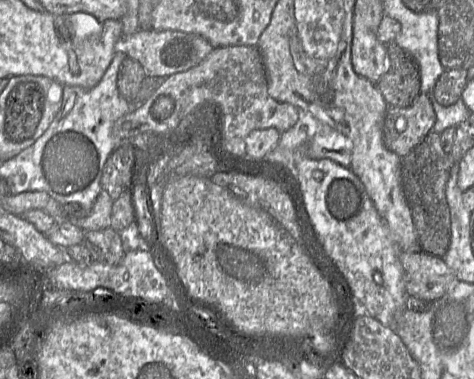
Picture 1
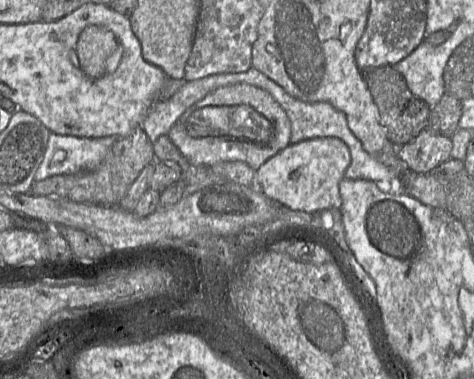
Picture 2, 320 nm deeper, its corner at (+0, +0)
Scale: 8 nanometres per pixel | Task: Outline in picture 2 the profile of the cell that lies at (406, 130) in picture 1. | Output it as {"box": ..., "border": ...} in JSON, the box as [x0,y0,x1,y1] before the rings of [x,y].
{"box":[396,128,452,174],"border":[[[427,128],[411,142],[396,147],[397,154],[406,168],[428,174],[451,158],[452,141],[451,138]]]}

